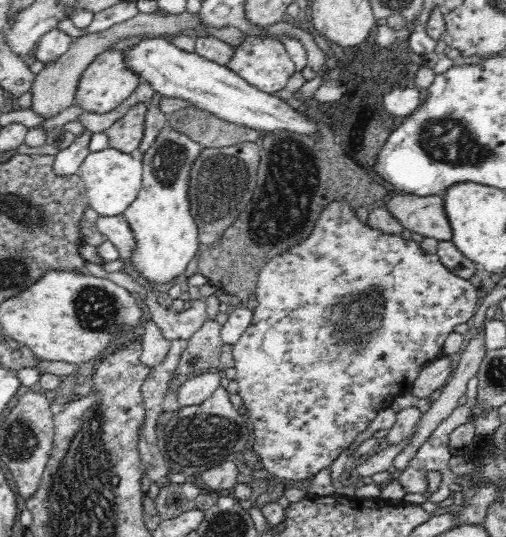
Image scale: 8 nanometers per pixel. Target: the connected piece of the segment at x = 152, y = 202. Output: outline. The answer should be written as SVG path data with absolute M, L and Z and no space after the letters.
M167 122L153 144L142 154L142 187L139 189L137 199L123 212L124 218L130 225L136 242L136 250L127 261L133 261L139 275L149 282L169 284L173 279L182 276L191 259L199 249L198 224L191 215L189 203L189 172L203 147L193 141L189 136L175 131L173 124Z

